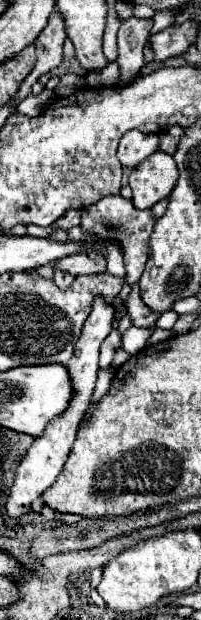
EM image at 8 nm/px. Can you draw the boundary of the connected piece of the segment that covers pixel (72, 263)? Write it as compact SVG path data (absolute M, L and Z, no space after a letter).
M91 252L91 254L73 254L63 260L57 260L53 268L79 276L79 274L101 274L105 272L105 264L107 260L101 254Z

